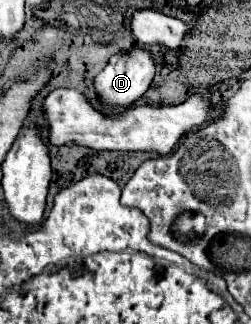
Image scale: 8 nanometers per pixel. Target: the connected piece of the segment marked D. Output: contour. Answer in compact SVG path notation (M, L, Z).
M133 46L127 52L119 52L119 54L111 56L105 70L99 72L95 78L95 90L103 104L127 108L129 104L133 104L137 98L141 98L147 92L147 88L153 82L153 76L155 76L155 62L153 62L151 52Z

